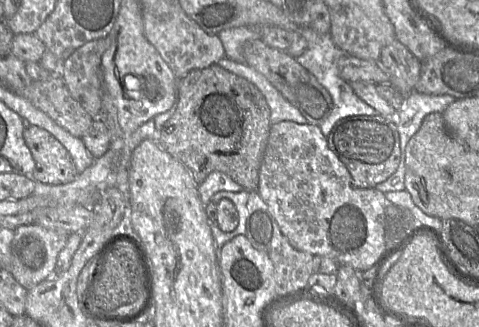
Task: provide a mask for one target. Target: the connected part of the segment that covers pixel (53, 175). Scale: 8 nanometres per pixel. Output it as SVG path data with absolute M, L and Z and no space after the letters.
M25 123L23 138L34 159L34 181L58 185L71 182L77 172L68 151L47 130Z

